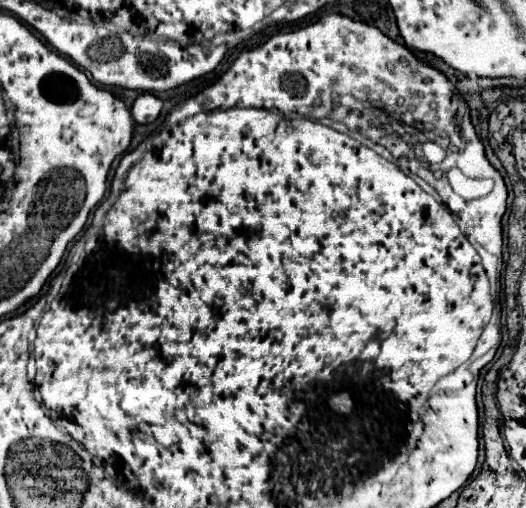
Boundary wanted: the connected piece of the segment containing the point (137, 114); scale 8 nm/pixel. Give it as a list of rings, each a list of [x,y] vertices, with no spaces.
[[[142,94],[136,98],[134,106],[132,106],[132,118],[138,122],[138,124],[148,124],[148,122],[154,122],[158,118],[162,110],[162,100],[152,96],[152,94]]]

